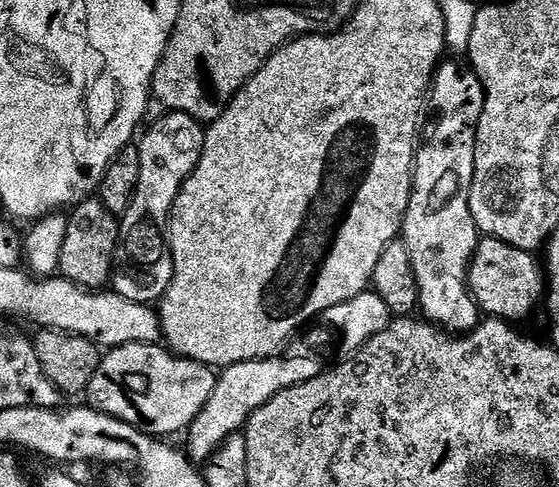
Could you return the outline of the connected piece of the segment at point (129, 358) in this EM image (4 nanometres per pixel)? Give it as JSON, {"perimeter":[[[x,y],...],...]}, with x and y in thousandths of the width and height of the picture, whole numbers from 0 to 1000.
{"perimeter":[[[242,702],[224,710],[199,713],[181,733],[179,754],[168,764],[154,803],[154,817],[170,840],[182,850],[195,850],[213,867],[242,875],[259,891],[301,895],[335,885],[343,864],[361,846],[361,838],[376,821],[386,795],[388,770],[374,754],[338,735],[324,735],[292,708],[267,708],[263,702]]]}

